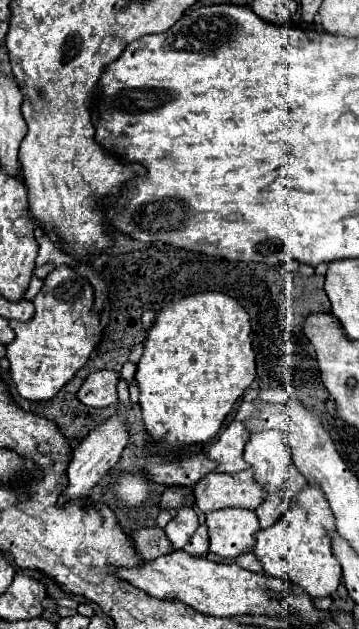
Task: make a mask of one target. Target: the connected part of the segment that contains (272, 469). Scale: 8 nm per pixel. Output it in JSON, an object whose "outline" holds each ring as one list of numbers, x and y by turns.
{"outline":[[267,430,261,434,251,434,245,444,243,458,251,464,255,480,263,486,267,496,285,488,285,472,293,460,281,432]]}

